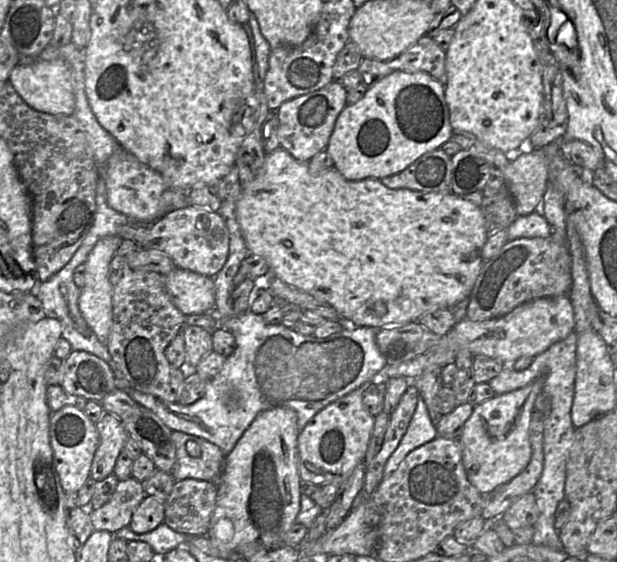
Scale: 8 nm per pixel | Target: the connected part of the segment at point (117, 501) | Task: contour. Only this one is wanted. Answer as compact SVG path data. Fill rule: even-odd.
M133 477L120 480L109 501L98 509L90 510L94 529L115 534L127 527L145 496L144 483Z

